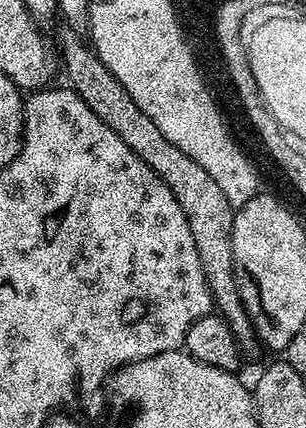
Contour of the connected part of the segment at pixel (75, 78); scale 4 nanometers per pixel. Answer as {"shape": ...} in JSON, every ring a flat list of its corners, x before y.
{"shape":[[63,27,59,33,59,49,63,52,63,69,67,72,66,84,75,90,76,95,129,147,141,160,149,166,159,178,173,191,181,211,185,211,189,231,193,231,193,243,197,247,197,259,201,259,201,271,205,271,207,285,211,288,211,299,218,316,225,319,233,331,233,335,239,340,240,350,256,348,255,325,251,316,245,311,239,284,235,278,235,260,233,259,233,213,234,207,225,199,225,191,221,186,181,147,173,147,161,131,157,131,153,121,139,107,133,103,133,99,125,87,111,72,101,63,101,59,95,54,86,40,81,38,80,30]]}

